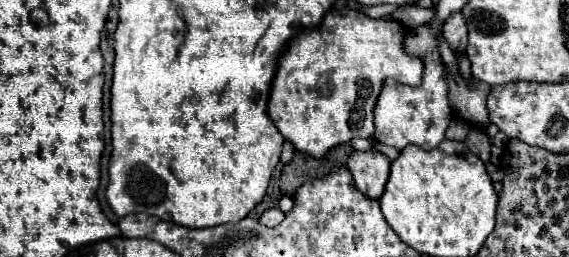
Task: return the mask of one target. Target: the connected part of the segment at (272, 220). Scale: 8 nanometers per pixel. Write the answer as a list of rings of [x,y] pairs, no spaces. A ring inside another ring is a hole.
[[[269,208],[269,210],[265,210],[263,214],[261,214],[261,218],[259,218],[259,222],[263,224],[263,226],[279,226],[281,222],[283,222],[283,218],[285,218],[285,214],[279,210],[279,208]]]

